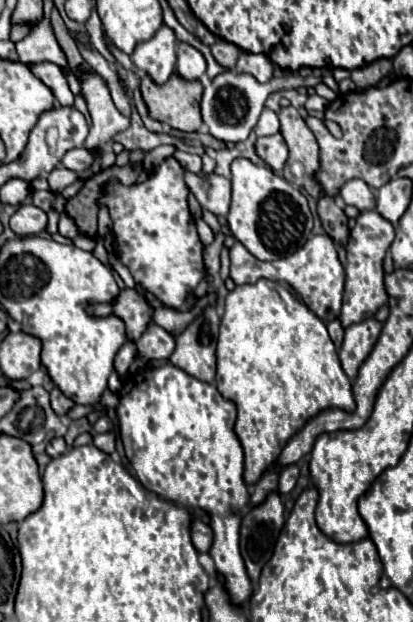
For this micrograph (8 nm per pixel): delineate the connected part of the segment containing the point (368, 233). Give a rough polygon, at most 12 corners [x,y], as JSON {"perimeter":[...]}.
{"perimeter":[[377,210],[361,212],[347,242],[347,328],[385,302],[383,258],[395,238]]}

